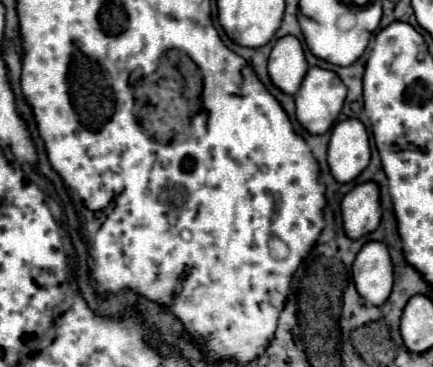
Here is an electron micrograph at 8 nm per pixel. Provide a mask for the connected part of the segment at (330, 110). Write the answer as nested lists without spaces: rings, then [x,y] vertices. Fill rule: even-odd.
[[[310,67],[294,95],[296,119],[310,135],[322,135],[332,129],[344,99],[344,83],[334,71]]]

